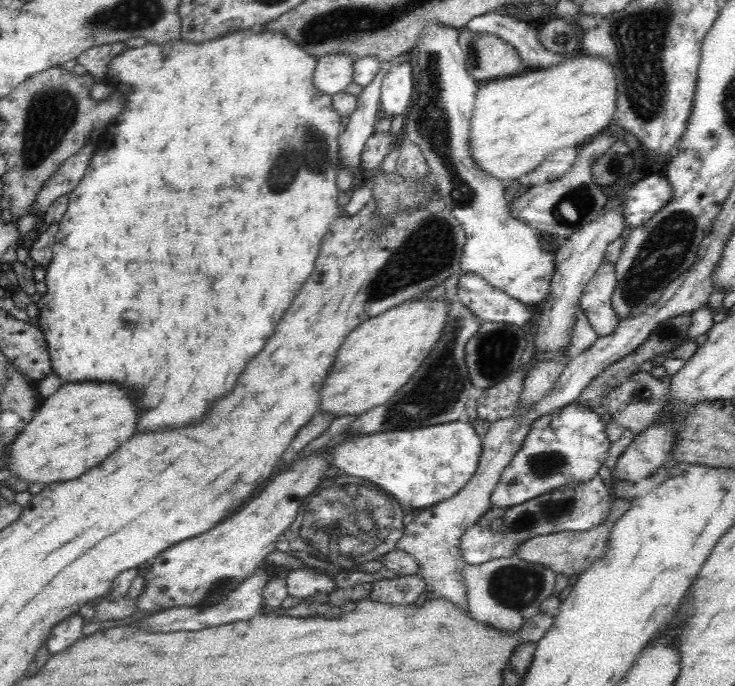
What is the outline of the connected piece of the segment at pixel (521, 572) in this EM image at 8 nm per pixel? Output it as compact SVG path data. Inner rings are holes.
M493 558L484 564L466 565L463 570L468 595L468 615L479 623L515 633L539 612L540 604L549 600L556 573L540 564L518 558Z

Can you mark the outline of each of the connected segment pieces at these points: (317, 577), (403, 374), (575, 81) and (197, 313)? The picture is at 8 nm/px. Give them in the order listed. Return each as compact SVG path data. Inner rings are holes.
M314 568L289 569L284 583L286 592L296 598L308 598L320 592L328 595L334 591L334 578L319 573Z
M420 298L404 302L388 312L362 322L342 344L336 362L322 388L320 410L336 417L364 414L367 410L388 402L422 366L434 344L440 340L449 315L451 302Z
M580 52L556 66L525 75L518 73L512 77L503 77L478 89L469 135L473 160L482 170L504 183L532 172L555 150L576 147L577 144L590 141L612 122L616 110L616 75L607 60L597 54Z
M258 29L257 31L236 31L232 34L227 34L213 41L203 43L186 43L178 39L173 43L154 44L146 43L144 46L127 48L124 52L116 54L114 58L108 62L108 70L104 76L104 82L114 89L121 84L130 84L132 92L127 94L127 105L124 112L121 112L108 126L108 134L104 134L98 142L97 149L92 155L85 175L79 182L79 185L69 194L69 205L66 214L58 222L58 232L53 245L52 260L45 268L46 291L39 301L38 319L33 322L38 326L44 335L47 343L47 352L51 360L51 371L62 381L62 385L66 383L81 383L81 382L96 382L96 383L116 383L116 385L126 386L128 390L132 390L133 402L138 404L136 408L136 430L134 433L156 432L162 428L168 430L176 430L176 428L184 428L188 424L194 424L196 420L204 418L204 414L208 412L208 408L218 402L220 398L228 396L236 384L236 380L240 378L240 374L244 372L244 366L264 348L266 340L274 334L276 324L280 322L282 314L286 312L286 308L290 306L292 298L296 296L298 288L308 280L316 256L318 256L318 248L320 248L320 240L324 238L324 234L328 232L330 225L341 215L338 209L338 192L340 191L336 184L336 176L341 169L341 161L339 160L339 136L343 133L341 116L334 111L332 107L331 96L320 92L312 83L312 72L316 66L316 59L304 53L300 46L286 38L282 33L268 33ZM126 310L134 310L138 312L140 320L132 320L128 322L124 318Z

